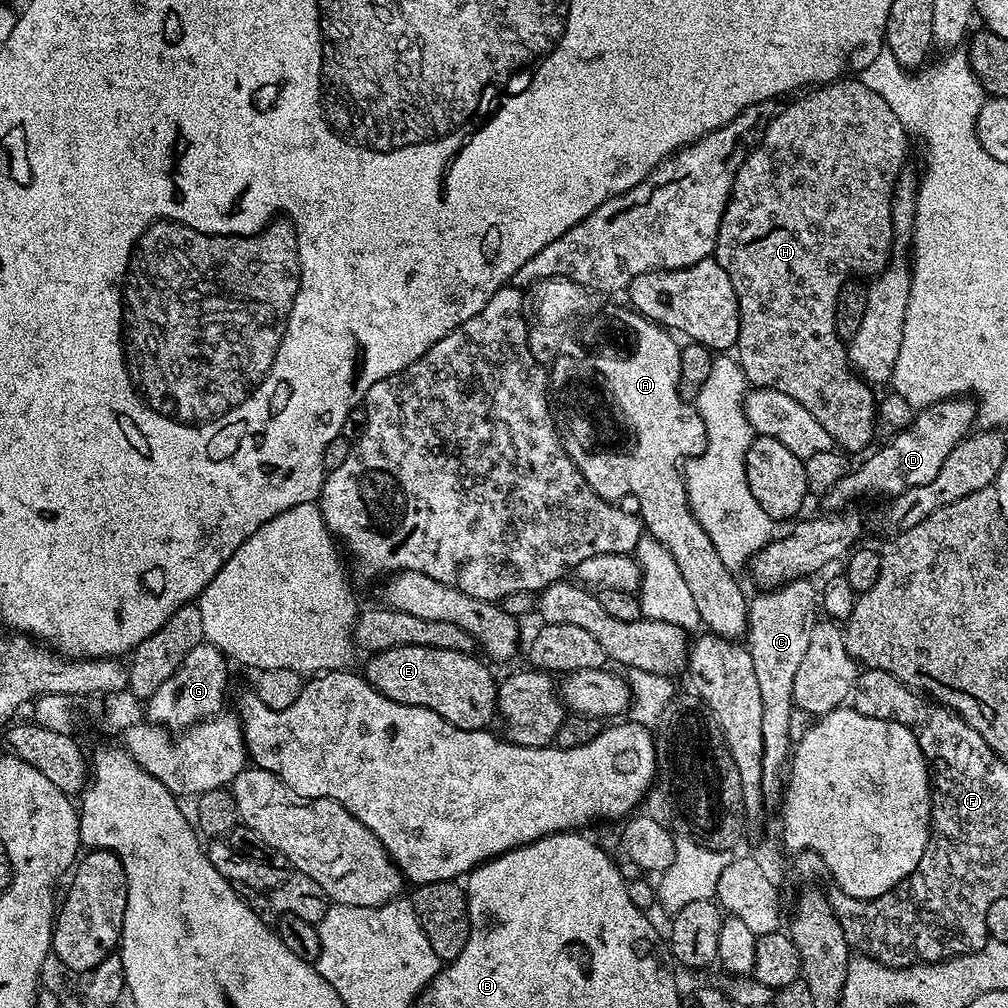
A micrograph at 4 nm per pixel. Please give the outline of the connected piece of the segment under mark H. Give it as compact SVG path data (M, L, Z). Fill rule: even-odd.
M858 78L833 80L831 84L817 87L815 90L809 91L804 95L808 94L809 96L804 96L801 100L796 100L793 104L786 105L776 117L771 117L771 119L768 120L767 132L760 137L755 147L749 151L748 157L742 162L742 166L736 171L736 184L732 187L732 196L728 199L728 205L726 206L724 217L720 223L714 258L720 263L722 270L726 270L726 274L730 274L730 282L734 286L734 294L738 298L738 306L740 307L740 333L736 339L735 347L737 349L740 348L740 352L738 351L738 359L744 371L744 377L748 380L749 385L757 388L778 388L791 398L797 399L818 422L822 422L822 426L829 432L830 438L839 445L845 453L853 454L852 452L860 451L860 453L863 453L865 449L869 447L867 444L871 442L872 432L874 434L874 429L877 427L877 397L872 397L872 394L869 394L870 388L856 388L856 384L824 384L824 344L832 344L832 336L836 333L834 324L835 308L832 306L832 292L839 292L840 287L852 277L871 277L873 274L879 272L890 259L890 253L892 251L892 191L896 188L896 181L899 180L902 169L907 165L904 163L908 160L908 139L910 139L910 133L902 122L898 122L898 114L894 114L894 110L890 110L890 105L887 104L886 98L874 94L874 90L870 90L870 86L866 86Z

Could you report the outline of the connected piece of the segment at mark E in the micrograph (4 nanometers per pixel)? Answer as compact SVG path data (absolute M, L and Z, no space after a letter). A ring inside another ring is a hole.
M394 646L385 652L369 655L368 665L362 672L368 683L386 698L429 708L462 730L479 732L487 729L492 719L497 719L498 680L492 677L491 670L487 668L489 665L477 656L434 646Z

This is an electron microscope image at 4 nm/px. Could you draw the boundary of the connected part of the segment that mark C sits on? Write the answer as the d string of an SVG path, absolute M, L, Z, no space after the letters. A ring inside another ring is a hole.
M801 578L781 588L761 591L761 596L751 597L748 606L746 647L754 662L758 691L762 694L762 790L768 802L781 799L786 769L794 751L794 678L810 643L811 630L818 621L818 588L812 582Z

